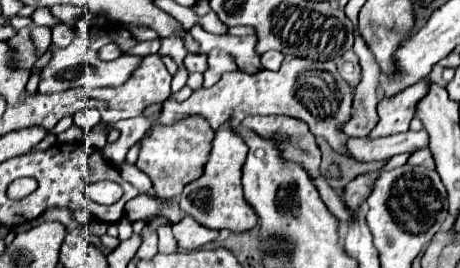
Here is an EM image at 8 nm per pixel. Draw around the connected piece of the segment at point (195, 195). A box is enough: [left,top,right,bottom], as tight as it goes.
[180,125,258,233]

